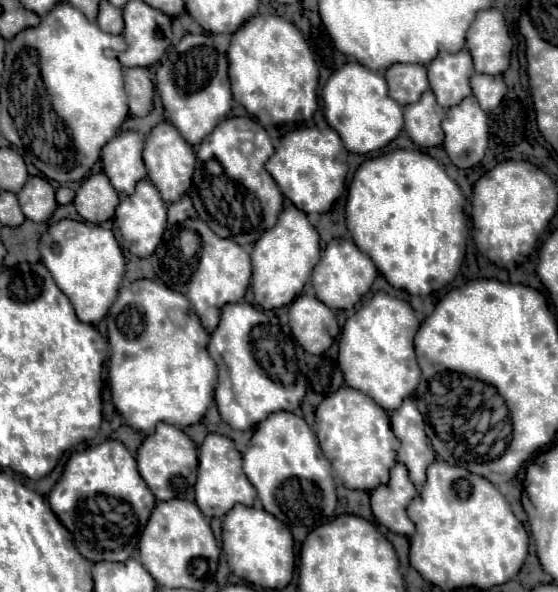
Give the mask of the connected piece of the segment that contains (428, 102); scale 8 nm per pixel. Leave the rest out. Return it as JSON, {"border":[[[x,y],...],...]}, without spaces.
{"border":[[[427,90],[415,104],[405,106],[405,132],[407,136],[425,148],[439,146],[443,142],[443,108],[435,102],[431,90]]]}

